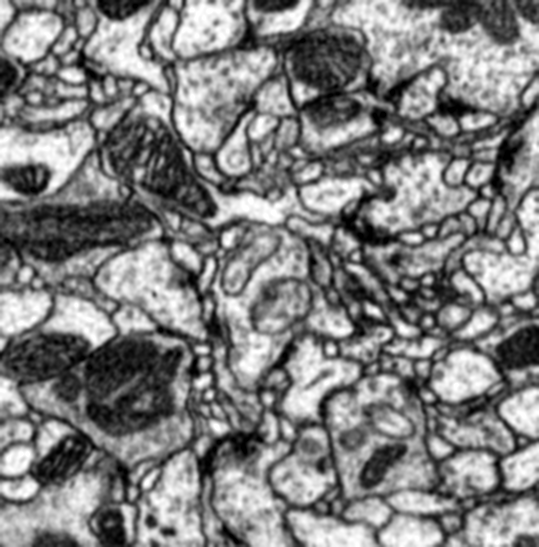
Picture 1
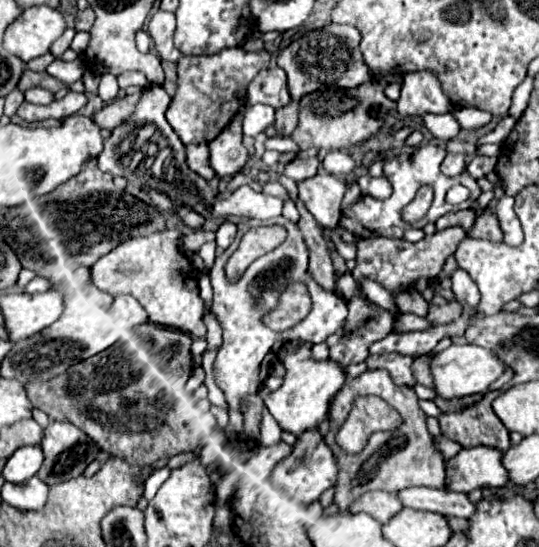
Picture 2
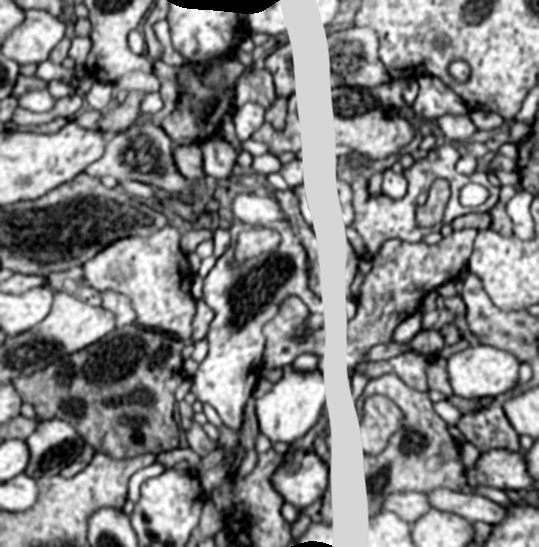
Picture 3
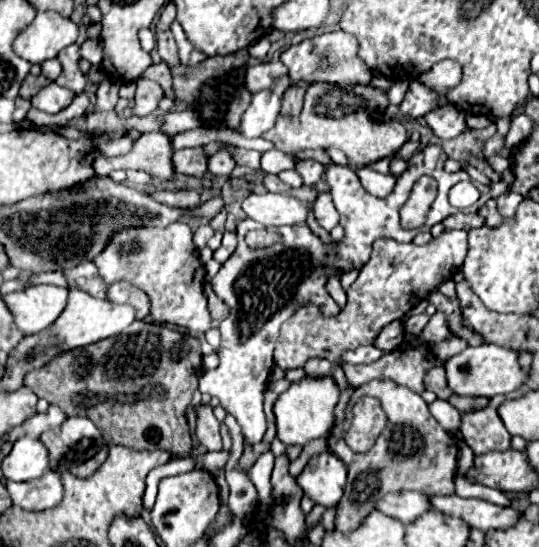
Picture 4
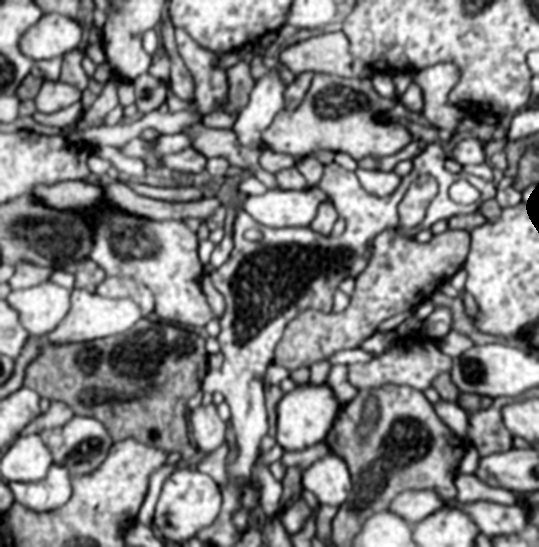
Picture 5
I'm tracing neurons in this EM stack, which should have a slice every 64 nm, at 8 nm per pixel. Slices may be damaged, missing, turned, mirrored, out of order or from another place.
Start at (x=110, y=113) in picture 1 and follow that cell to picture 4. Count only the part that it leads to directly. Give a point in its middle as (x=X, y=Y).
(x=148, y=93)

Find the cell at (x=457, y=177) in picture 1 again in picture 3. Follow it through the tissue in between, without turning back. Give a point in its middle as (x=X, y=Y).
(x=467, y=166)

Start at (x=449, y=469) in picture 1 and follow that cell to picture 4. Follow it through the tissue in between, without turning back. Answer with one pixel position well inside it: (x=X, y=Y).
(x=505, y=471)

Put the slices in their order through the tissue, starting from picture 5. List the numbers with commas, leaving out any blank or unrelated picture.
5, 4, 3, 2, 1

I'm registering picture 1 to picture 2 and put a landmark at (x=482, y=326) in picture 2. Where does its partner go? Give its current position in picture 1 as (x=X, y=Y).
(x=485, y=330)

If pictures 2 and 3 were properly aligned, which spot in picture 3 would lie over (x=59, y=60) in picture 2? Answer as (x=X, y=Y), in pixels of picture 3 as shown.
(x=54, y=65)

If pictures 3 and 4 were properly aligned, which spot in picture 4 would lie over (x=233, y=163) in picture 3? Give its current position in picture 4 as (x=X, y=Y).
(x=241, y=162)

